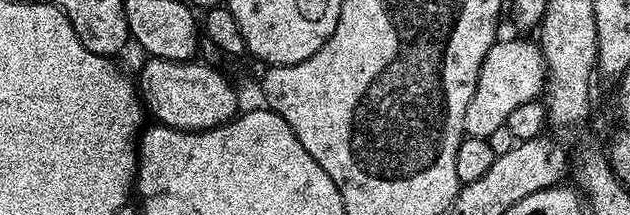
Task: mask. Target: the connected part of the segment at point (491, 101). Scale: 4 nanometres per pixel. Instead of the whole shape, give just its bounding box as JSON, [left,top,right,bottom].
[464,39,546,139]

